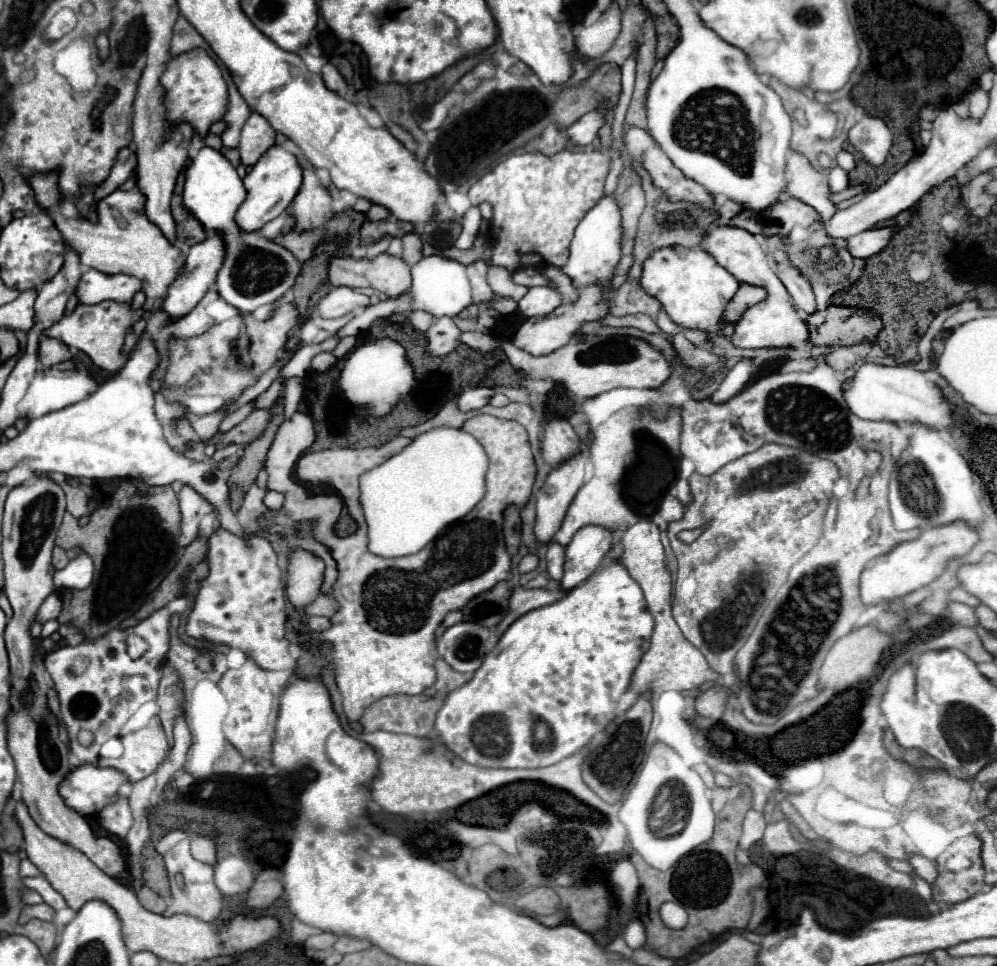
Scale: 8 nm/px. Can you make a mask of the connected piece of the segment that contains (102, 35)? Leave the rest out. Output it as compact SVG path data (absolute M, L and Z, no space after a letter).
M99 32L95 38L95 44L97 44L99 58L107 60L109 58L109 36L107 36L107 32Z

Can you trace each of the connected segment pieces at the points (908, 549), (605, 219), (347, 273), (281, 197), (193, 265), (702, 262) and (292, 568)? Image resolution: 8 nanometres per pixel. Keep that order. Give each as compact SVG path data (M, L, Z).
M951 522L945 526L927 528L917 540L903 542L889 554L873 560L861 574L861 600L865 604L879 604L915 592L941 576L951 558L965 556L979 542L979 532L967 522Z
M603 196L591 212L581 220L581 224L575 230L575 238L571 242L571 256L569 262L563 266L563 270L575 280L577 288L583 288L593 282L609 284L613 270L621 256L621 214L619 206L613 196Z
M387 252L375 256L373 260L369 258L351 258L351 256L335 256L329 260L327 266L329 272L329 282L333 286L349 286L349 288L375 288L381 290L385 296L401 296L401 298L409 298L409 286L411 286L411 270L409 266L397 258L391 256Z
M271 146L259 158L259 162L251 168L251 172L243 178L243 186L247 190L247 198L243 200L243 204L235 212L237 228L241 232L255 232L255 230L263 228L269 220L273 220L279 214L283 214L285 208L289 208L289 204L297 196L297 192L301 188L301 182L303 182L303 168L301 168L297 156L287 152L281 146Z
M207 232L207 238L203 242L191 246L191 250L185 258L183 272L179 274L179 280L175 280L175 284L171 284L171 288L167 290L165 302L163 302L163 310L173 320L191 312L195 308L195 304L205 296L205 292L215 284L217 272L223 266L223 258L225 258L225 240L223 240L221 232Z
M679 246L661 248L643 266L641 284L647 294L655 296L665 306L665 312L675 324L683 328L721 334L727 338L733 334L735 324L729 322L723 324L721 320L729 300L739 290L739 282L723 266L719 266L711 254L701 250L691 250L691 248L679 248Z
M293 550L287 564L287 598L291 606L303 614L305 608L319 596L325 578L325 562L309 550Z

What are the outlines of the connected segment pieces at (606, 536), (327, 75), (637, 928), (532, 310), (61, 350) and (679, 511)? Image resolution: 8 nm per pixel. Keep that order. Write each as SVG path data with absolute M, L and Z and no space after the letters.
M583 526L567 546L565 574L561 580L563 590L573 590L585 582L603 562L611 550L613 532L603 526Z
M325 64L323 66L323 80L325 80L325 86L331 88L333 92L337 92L339 96L347 96L349 84L347 84L347 80L339 74L339 70L333 64Z
M633 920L625 932L623 932L625 942L635 950L635 948L643 948L645 946L645 926L639 920Z
M535 286L529 288L529 292L519 300L519 312L527 318L531 316L545 316L547 312L553 312L561 304L559 294L549 286Z
M41 338L39 340L39 352L37 352L37 356L39 356L39 362L41 362L43 368L51 368L53 364L69 360L71 352L69 352L69 348L61 340Z
M665 494L661 500L661 516L665 522L679 520L679 516L683 516L683 504L675 496Z

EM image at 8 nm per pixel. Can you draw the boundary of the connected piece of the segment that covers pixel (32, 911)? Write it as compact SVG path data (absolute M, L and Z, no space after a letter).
M43 902L43 906L27 906L23 912L21 912L21 918L19 922L21 924L27 924L27 920L31 918L43 918L43 920L53 920L55 918L55 910Z

